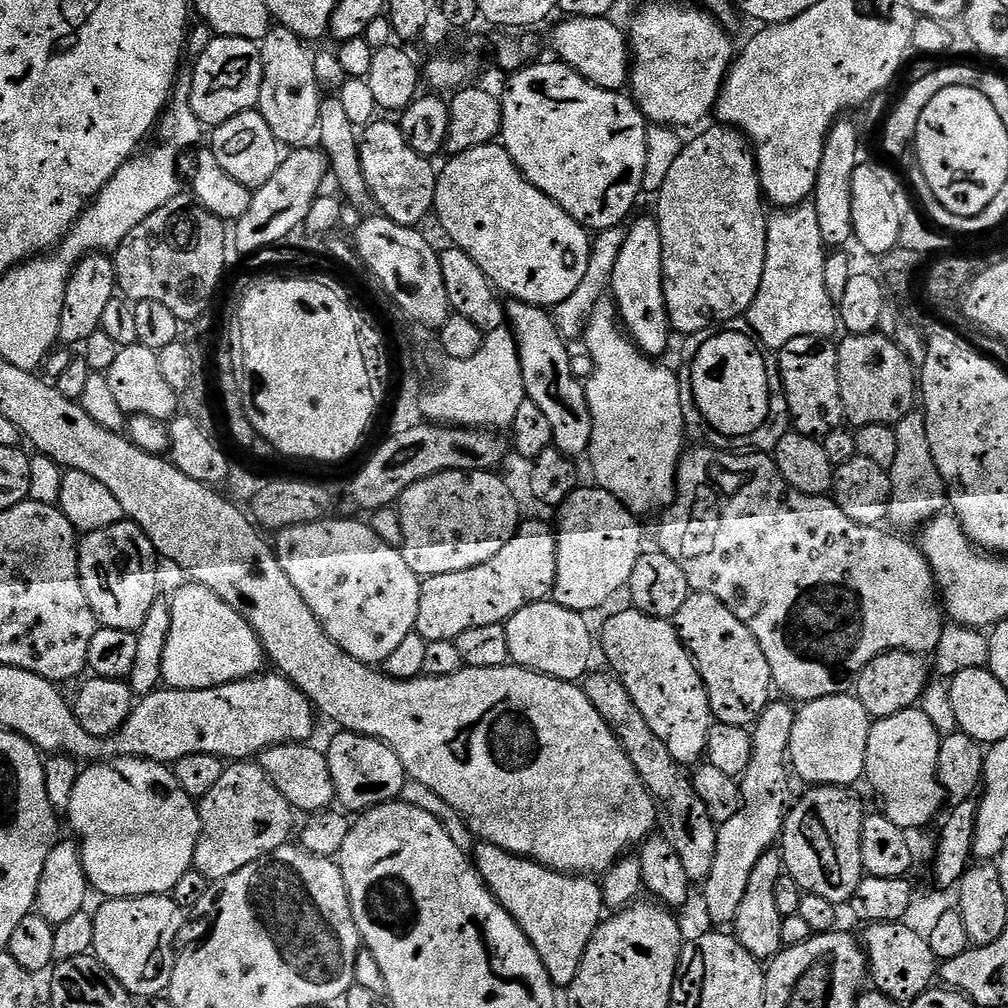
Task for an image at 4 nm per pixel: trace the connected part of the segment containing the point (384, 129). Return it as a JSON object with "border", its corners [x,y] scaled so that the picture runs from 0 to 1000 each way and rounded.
{"border":[[[374,117],[368,123],[360,124],[356,132],[357,156],[359,157],[359,173],[363,177],[363,185],[368,201],[377,205],[377,214],[385,218],[394,226],[412,226],[420,223],[424,214],[430,213],[433,204],[433,180],[435,178],[435,167],[424,155],[415,153],[407,141],[403,141],[403,133],[399,133],[396,122],[389,117]]]}

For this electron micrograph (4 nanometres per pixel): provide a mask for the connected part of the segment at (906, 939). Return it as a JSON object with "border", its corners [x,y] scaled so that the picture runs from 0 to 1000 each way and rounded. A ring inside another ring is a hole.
{"border":[[[890,915],[887,917],[863,917],[856,923],[855,936],[861,949],[861,963],[863,972],[868,983],[874,984],[877,988],[882,988],[885,992],[890,992],[895,998],[904,997],[905,993],[913,989],[920,980],[926,979],[931,968],[931,953],[925,944],[925,938],[920,932],[917,933],[905,921],[900,921],[900,916]]]}

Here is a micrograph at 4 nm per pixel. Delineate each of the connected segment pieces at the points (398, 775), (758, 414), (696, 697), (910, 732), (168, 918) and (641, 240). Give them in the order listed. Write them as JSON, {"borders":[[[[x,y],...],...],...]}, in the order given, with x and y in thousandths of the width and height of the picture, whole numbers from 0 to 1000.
{"borders":[[[[337,724],[332,728],[334,730],[330,732],[329,739],[323,742],[323,749],[327,772],[333,785],[332,793],[335,798],[337,794],[336,801],[346,807],[360,808],[366,802],[390,797],[398,789],[403,775],[403,767],[395,748],[391,748],[391,744],[387,744],[387,740],[378,734],[356,730],[354,726]]],[[[745,332],[735,333],[714,333],[699,347],[692,358],[689,358],[687,365],[687,393],[694,404],[696,412],[702,416],[702,421],[710,429],[718,433],[733,433],[739,435],[746,428],[756,423],[759,410],[762,408],[762,376],[764,368],[758,362],[759,350],[755,342]]],[[[630,605],[615,607],[607,611],[599,619],[599,628],[594,628],[593,635],[599,638],[599,651],[603,654],[602,662],[621,681],[625,692],[629,692],[629,700],[637,704],[637,712],[641,712],[641,720],[657,732],[661,744],[669,748],[674,758],[690,760],[699,753],[702,745],[702,729],[708,717],[706,701],[702,695],[702,686],[698,684],[698,674],[687,656],[687,650],[680,643],[670,618],[654,615]]],[[[912,701],[900,702],[898,706],[870,713],[859,740],[857,770],[877,797],[876,809],[898,823],[919,820],[929,809],[934,809],[933,801],[938,795],[938,784],[929,770],[935,730],[929,727],[928,716],[913,705]]],[[[170,888],[161,889],[120,889],[107,891],[103,898],[91,910],[93,931],[90,943],[121,976],[132,990],[155,990],[166,981],[171,960],[175,956],[177,947],[175,928],[183,917],[184,902],[174,896]]],[[[650,213],[633,214],[622,223],[617,248],[613,248],[613,260],[609,260],[605,279],[605,294],[627,339],[633,342],[640,353],[655,355],[663,345],[663,333],[665,334],[659,295],[657,232]]]]}

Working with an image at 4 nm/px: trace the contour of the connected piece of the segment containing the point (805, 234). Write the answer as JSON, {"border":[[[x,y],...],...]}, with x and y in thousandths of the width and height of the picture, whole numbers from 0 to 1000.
{"border":[[[799,200],[767,211],[760,232],[760,264],[756,268],[756,284],[752,284],[752,292],[742,305],[741,324],[759,346],[767,347],[778,345],[780,339],[788,339],[788,335],[828,334],[829,325],[831,329],[831,306],[823,292],[819,292],[819,243],[815,240],[810,207]]]}

